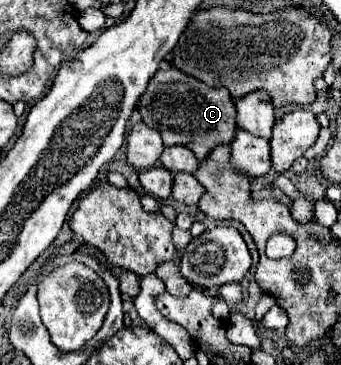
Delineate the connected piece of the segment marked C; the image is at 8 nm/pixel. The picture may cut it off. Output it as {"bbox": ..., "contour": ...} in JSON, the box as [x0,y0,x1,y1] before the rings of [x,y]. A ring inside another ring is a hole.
{"bbox":[138,66,236,160],"contour":[[[172,66],[160,68],[154,74],[138,108],[142,112],[142,122],[156,128],[166,146],[186,146],[198,160],[206,160],[216,146],[230,144],[236,134],[236,110],[230,92],[226,88],[210,88]]]}

